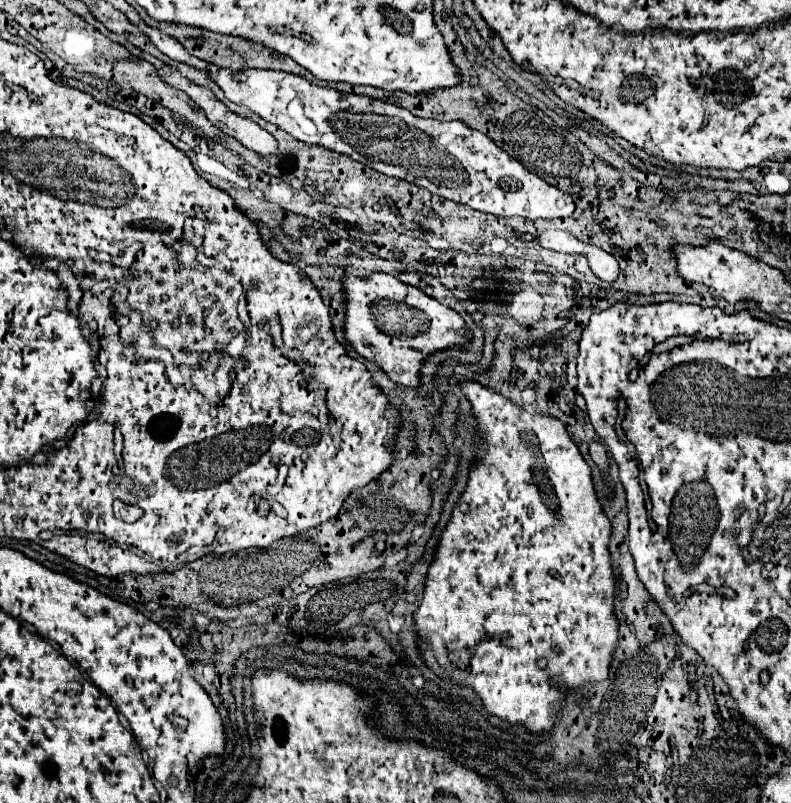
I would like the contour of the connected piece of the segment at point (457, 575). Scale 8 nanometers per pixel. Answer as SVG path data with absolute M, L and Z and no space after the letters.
M473 380L463 382L461 388L475 410L475 418L477 418L479 430L483 434L483 442L479 444L479 460L471 468L471 474L469 474L467 492L461 496L459 504L455 506L453 518L441 534L439 548L435 552L435 560L429 566L423 602L421 602L419 610L415 612L415 626L419 630L437 632L449 644L449 658L455 662L455 666L469 664L471 680L467 684L481 696L481 700L489 712L493 712L495 716L499 716L507 722L525 724L533 732L551 730L555 724L553 706L557 706L565 700L565 692L549 682L553 676L561 676L569 688L577 688L585 682L601 682L609 674L611 654L613 654L617 638L619 638L617 620L613 614L615 580L613 580L611 556L609 556L609 548L607 548L609 536L611 536L611 524L595 496L593 482L591 482L591 468L587 466L577 444L571 442L565 426L559 420L527 412L525 408L513 404L505 396L499 396L497 392L493 392Z

